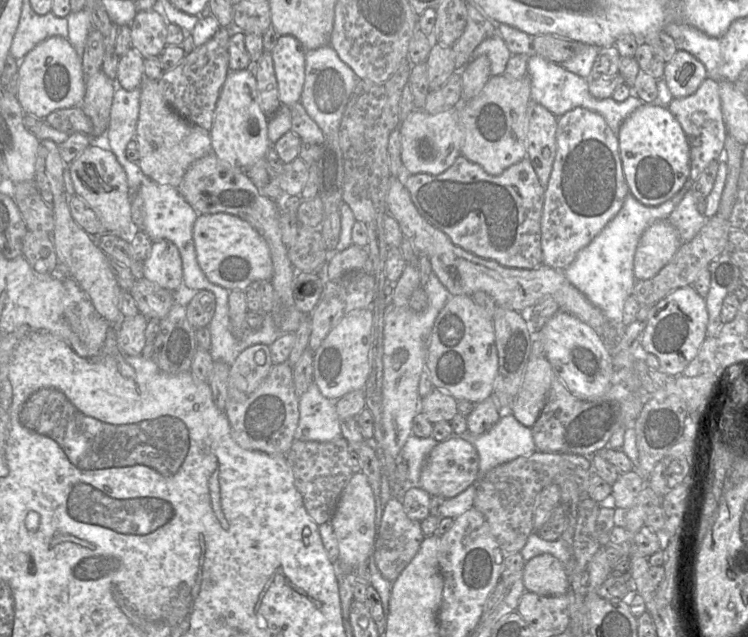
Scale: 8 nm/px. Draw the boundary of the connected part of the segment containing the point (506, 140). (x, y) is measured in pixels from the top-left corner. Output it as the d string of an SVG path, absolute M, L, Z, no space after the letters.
M498 75L491 76L473 99L459 101L455 107L464 132L461 156L494 176L527 157L527 106L530 100L531 81L527 75L520 79Z

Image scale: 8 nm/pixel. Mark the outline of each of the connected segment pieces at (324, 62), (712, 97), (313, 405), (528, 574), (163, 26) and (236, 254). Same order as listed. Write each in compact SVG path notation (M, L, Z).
M331 45L306 50L305 81L300 103L324 135L339 129L345 107L357 81L352 69L339 58Z
M708 76L695 93L684 98L673 98L668 108L687 137L690 147L689 179L695 181L712 161L720 160L724 152L728 132L722 113L719 82Z
M312 382L298 399L299 419L294 438L316 442L343 438L335 401L324 397Z
M544 553L525 563L522 573L526 591L542 596L557 596L568 591L568 576L561 561Z
M156 10L137 11L131 28L131 43L143 58L158 58L166 44L167 21Z
M224 212L199 214L193 225L193 242L198 264L208 278L229 290L245 290L253 282L270 281L273 265L267 243L245 220Z

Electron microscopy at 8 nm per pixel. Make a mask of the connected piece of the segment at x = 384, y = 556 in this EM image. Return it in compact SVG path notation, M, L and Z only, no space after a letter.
M392 497L385 506L374 549L375 564L382 576L393 583L417 554L424 538L421 522L410 519L402 500Z

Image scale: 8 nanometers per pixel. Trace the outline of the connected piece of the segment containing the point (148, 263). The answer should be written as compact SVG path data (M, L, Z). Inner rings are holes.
M167 239L152 241L148 257L142 262L143 278L174 292L183 282L178 248Z

